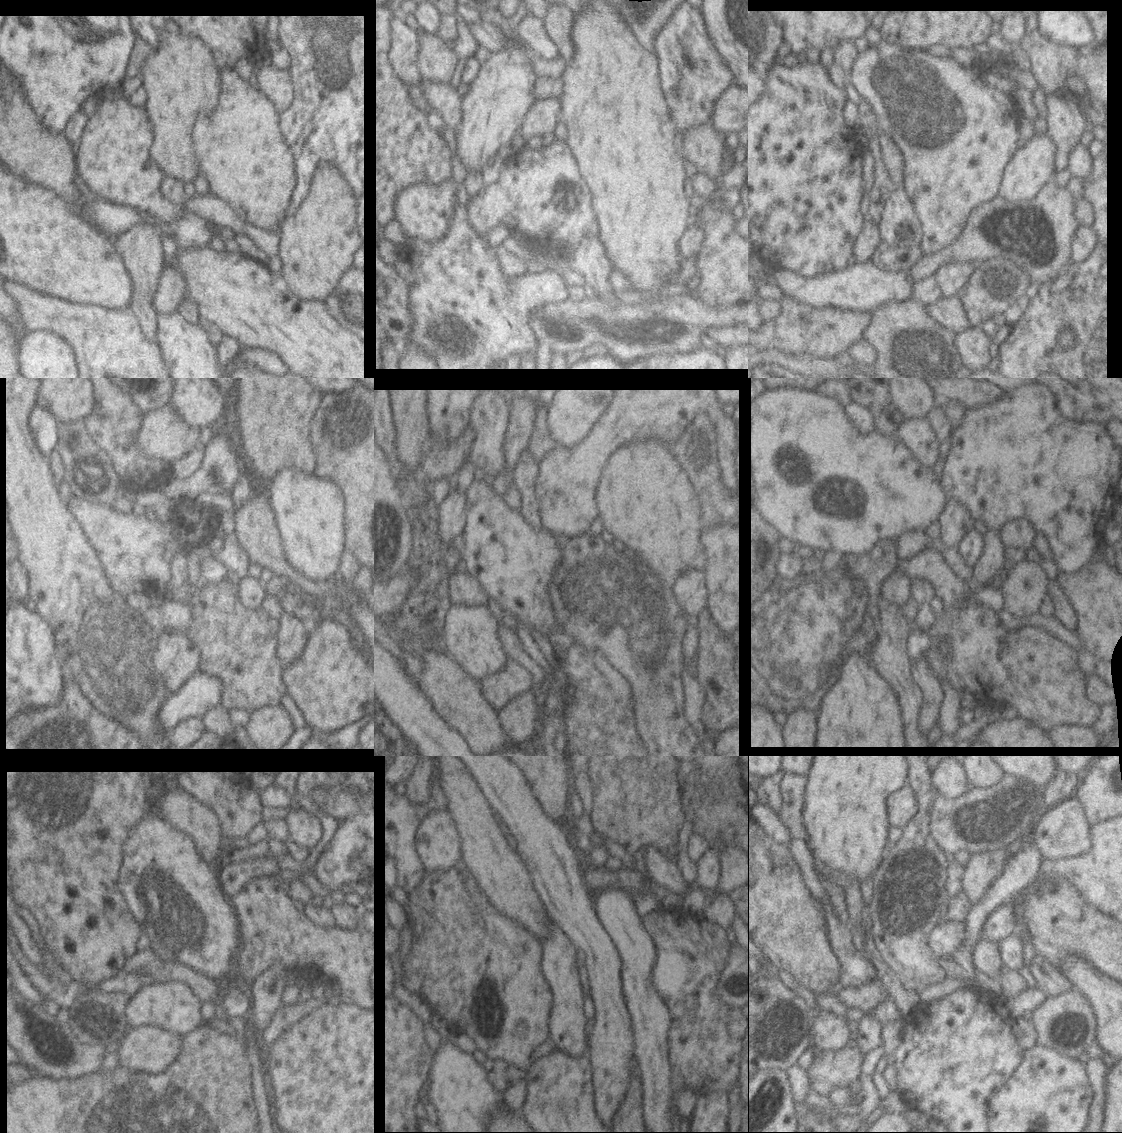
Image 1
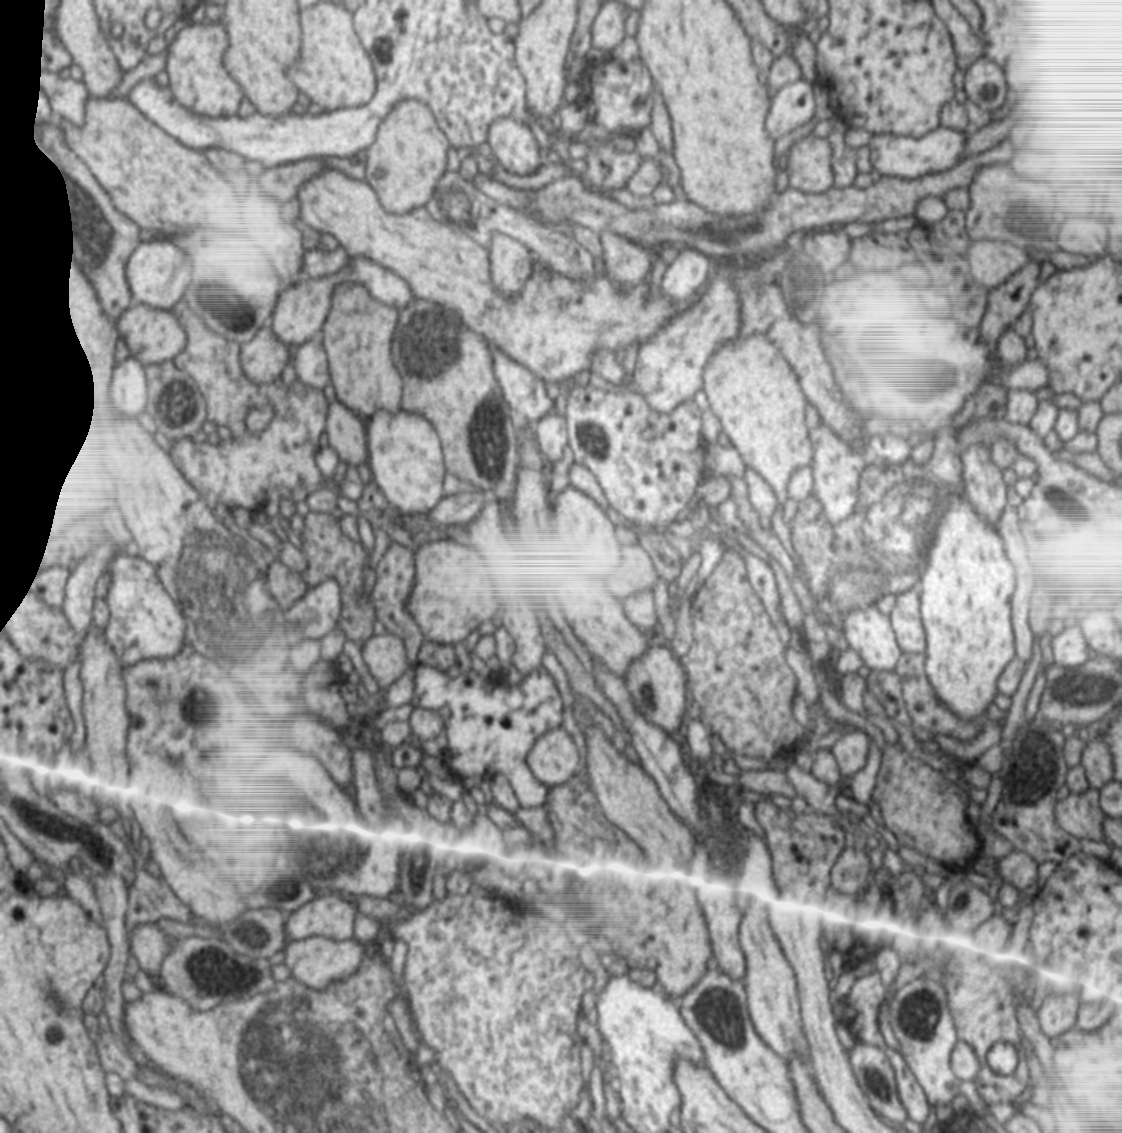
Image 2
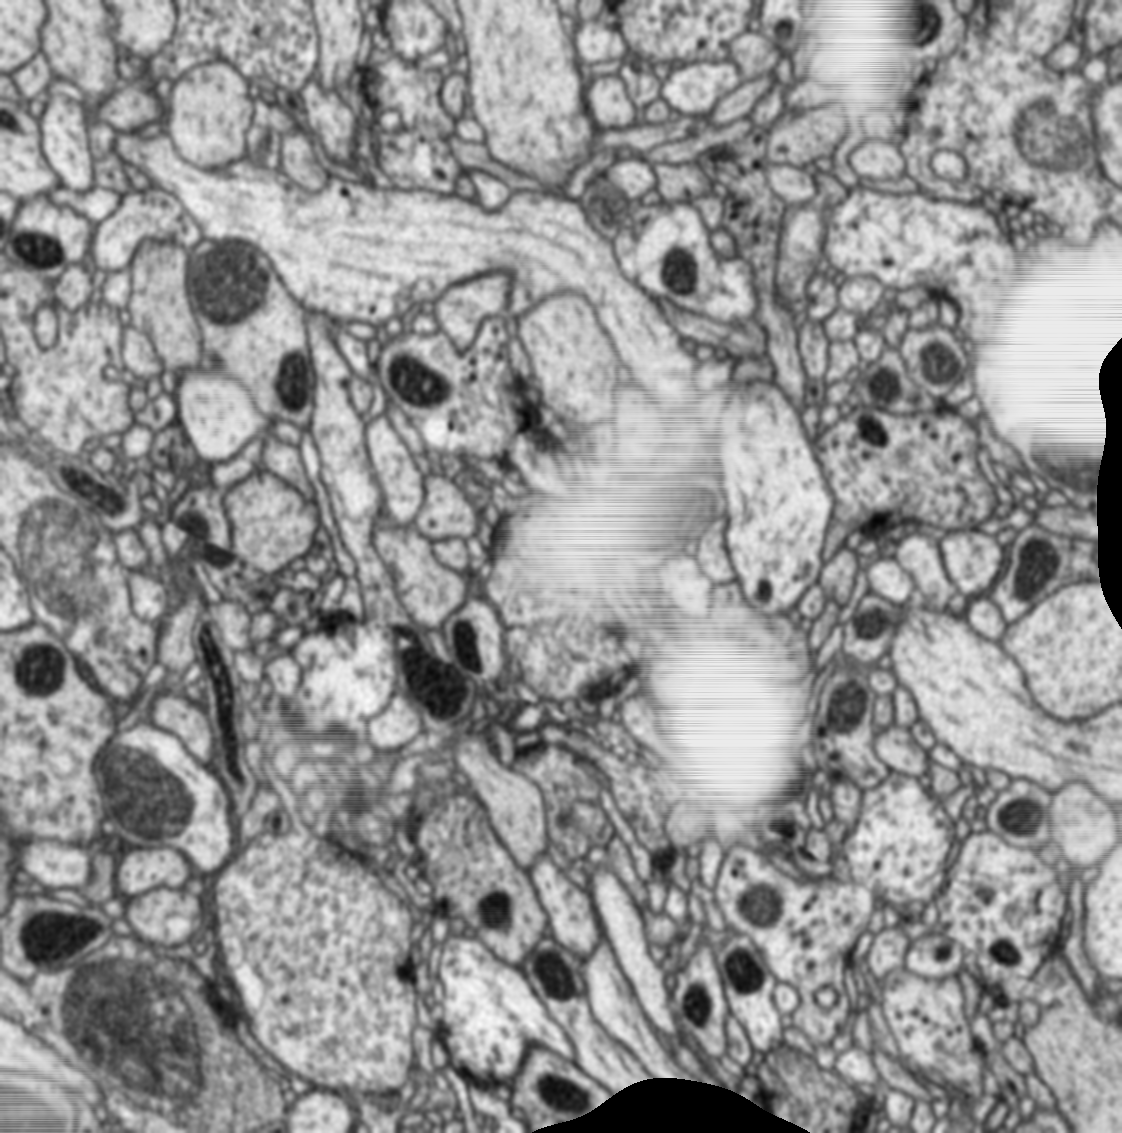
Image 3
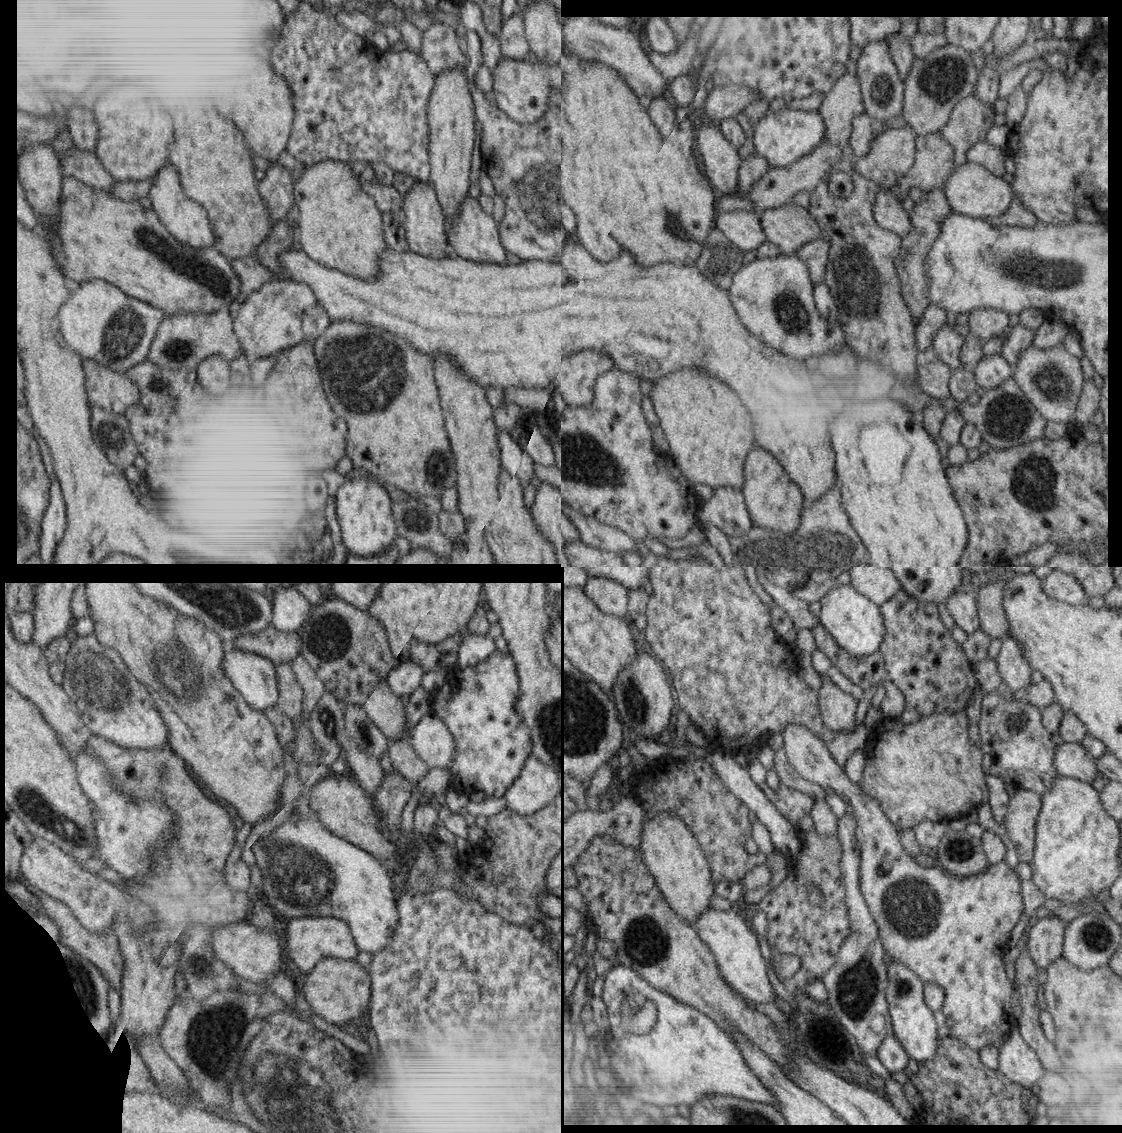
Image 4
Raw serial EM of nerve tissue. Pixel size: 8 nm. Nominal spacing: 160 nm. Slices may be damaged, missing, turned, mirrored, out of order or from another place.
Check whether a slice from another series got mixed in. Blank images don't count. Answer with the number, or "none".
none

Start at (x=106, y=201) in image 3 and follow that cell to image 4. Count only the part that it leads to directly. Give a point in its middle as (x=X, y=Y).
(x=99, y=321)

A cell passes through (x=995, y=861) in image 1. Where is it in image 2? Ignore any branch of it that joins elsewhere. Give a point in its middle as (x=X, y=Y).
(x=1097, y=762)

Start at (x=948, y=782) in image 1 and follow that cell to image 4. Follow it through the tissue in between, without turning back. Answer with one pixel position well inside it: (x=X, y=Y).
(x=1062, y=587)

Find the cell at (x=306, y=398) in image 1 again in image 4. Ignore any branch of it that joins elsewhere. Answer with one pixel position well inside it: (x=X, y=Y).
(x=293, y=395)

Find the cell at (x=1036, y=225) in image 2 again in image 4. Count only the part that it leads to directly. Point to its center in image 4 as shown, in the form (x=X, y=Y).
(x=933, y=160)

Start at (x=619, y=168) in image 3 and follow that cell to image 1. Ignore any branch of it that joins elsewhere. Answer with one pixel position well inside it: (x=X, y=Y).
(x=742, y=362)

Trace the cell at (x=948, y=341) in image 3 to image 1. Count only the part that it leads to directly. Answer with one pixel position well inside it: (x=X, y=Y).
(x=1024, y=587)

